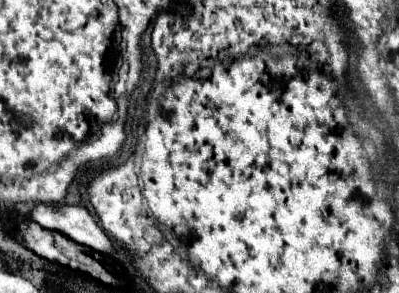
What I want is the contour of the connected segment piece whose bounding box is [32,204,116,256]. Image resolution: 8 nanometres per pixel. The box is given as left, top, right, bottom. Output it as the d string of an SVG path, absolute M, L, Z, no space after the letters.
M38 204L32 210L32 218L40 226L62 232L64 236L68 236L70 240L74 240L82 246L88 246L88 248L108 254L108 256L116 254L116 246L110 240L110 236L106 236L106 232L96 224L92 214L82 206Z

